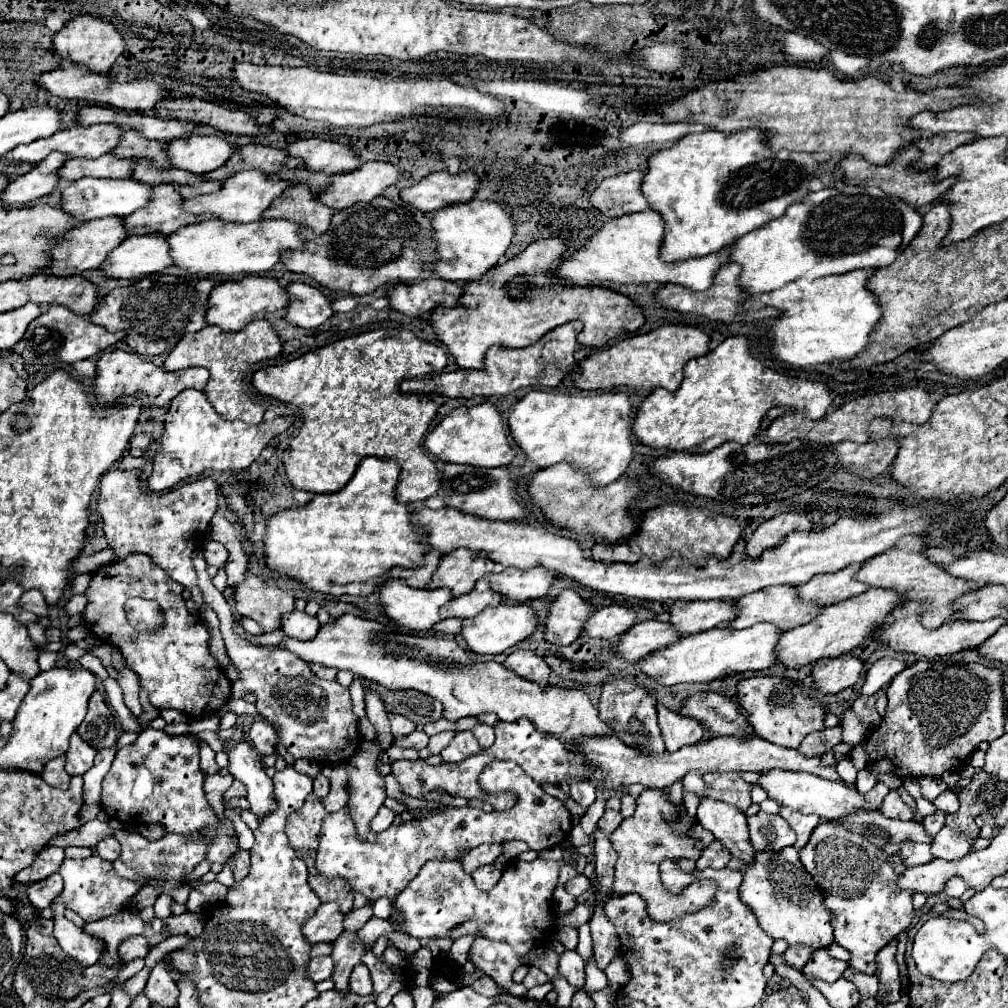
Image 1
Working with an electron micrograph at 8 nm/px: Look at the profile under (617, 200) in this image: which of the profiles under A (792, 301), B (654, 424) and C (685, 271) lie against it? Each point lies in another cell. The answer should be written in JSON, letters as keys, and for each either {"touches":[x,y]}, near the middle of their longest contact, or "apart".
{"A":"apart","B":"apart","C":{"touches":[627,212]}}

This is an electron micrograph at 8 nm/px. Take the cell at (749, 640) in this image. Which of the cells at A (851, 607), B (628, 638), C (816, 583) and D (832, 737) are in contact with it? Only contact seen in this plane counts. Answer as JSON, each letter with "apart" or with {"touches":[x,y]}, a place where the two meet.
{"A":{"touches":[776,647]},"B":{"touches":[659,648]},"C":"apart","D":"apart"}

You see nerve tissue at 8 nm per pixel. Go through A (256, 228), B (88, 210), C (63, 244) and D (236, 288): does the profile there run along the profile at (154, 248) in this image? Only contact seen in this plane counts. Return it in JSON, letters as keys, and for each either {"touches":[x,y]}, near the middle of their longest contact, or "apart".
{"A":{"touches":[169,250]},"B":"apart","C":{"touches":[111,250]},"D":"apart"}

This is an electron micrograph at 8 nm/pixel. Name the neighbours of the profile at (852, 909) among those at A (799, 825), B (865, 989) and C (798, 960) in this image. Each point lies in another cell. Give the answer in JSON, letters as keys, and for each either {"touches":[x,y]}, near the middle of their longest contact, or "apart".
{"A":{"touches":[810,835]},"B":{"touches":[860,970]},"C":"apart"}

